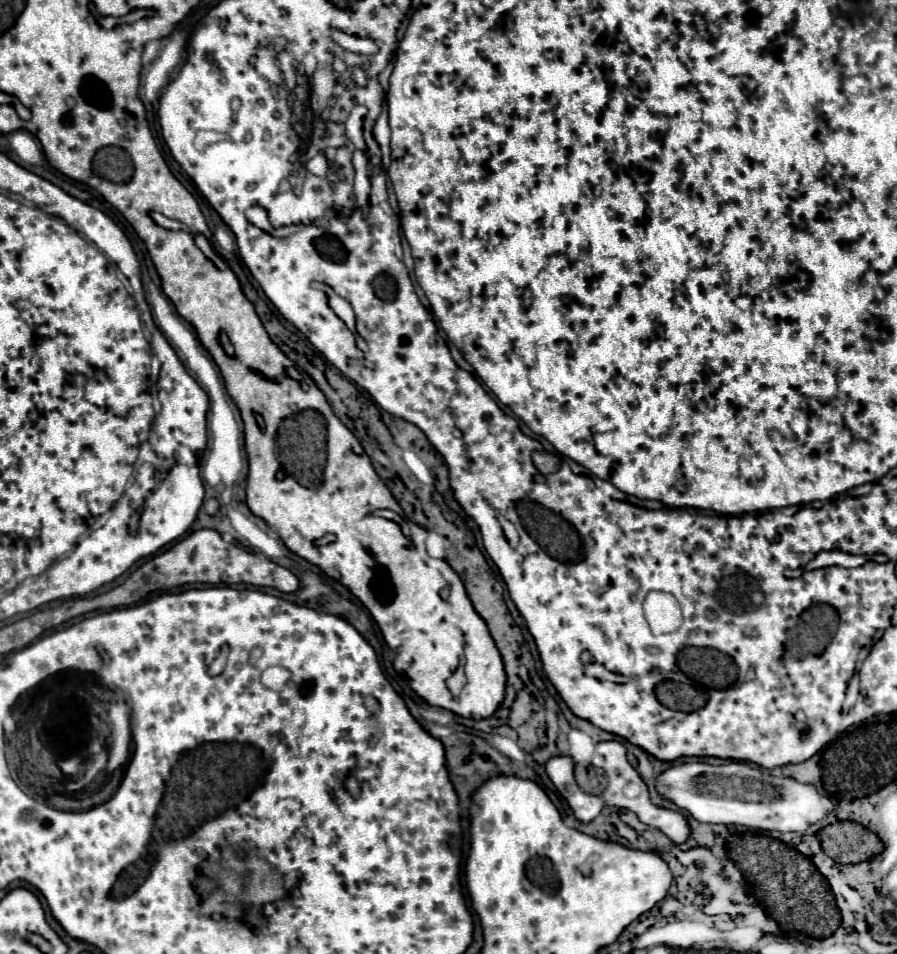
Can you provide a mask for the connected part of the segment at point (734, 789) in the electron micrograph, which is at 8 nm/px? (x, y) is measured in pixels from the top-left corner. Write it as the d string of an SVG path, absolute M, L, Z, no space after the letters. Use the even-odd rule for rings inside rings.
M705 761L673 765L659 775L657 791L701 823L731 823L759 831L805 831L833 811L829 797L819 795L813 785L789 777L773 777L741 761L725 765L709 765Z

